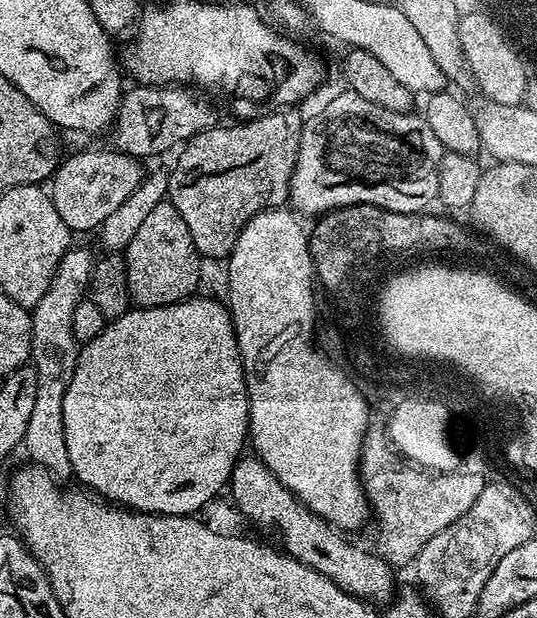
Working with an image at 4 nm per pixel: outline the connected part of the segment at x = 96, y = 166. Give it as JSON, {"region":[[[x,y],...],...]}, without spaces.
{"region":[[[116,148],[109,150],[81,150],[64,159],[51,179],[51,197],[55,212],[63,216],[70,232],[77,230],[96,231],[141,184],[143,177],[142,163],[130,154],[123,154]]]}

